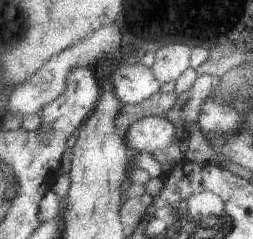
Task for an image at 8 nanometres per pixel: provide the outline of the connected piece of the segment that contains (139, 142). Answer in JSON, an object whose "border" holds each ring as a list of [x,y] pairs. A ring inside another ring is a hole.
{"border":[[[150,116],[130,126],[126,139],[140,152],[157,152],[169,148],[177,140],[177,126],[166,116]]]}

